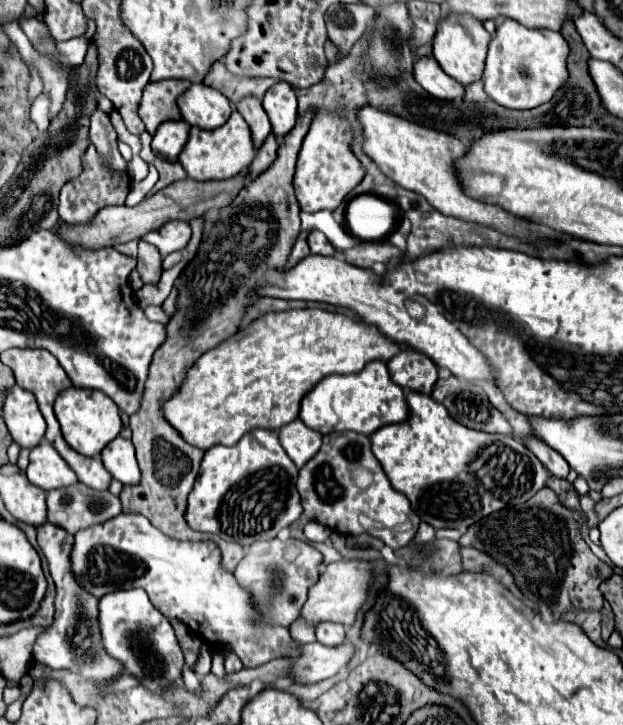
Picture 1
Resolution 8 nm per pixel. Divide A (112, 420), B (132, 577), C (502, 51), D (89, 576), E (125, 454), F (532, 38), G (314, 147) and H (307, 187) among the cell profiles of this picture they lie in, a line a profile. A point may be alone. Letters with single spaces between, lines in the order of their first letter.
A
B D
C F
E
G H

